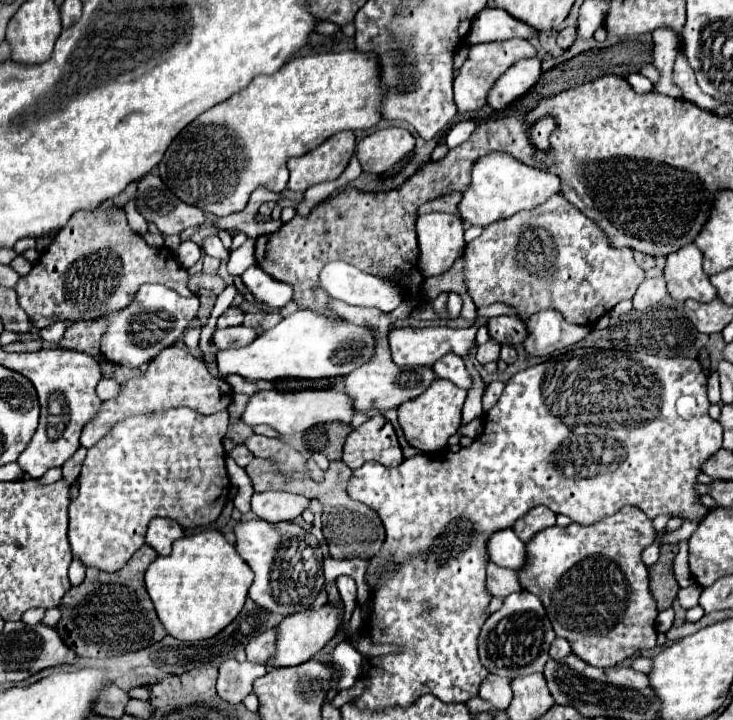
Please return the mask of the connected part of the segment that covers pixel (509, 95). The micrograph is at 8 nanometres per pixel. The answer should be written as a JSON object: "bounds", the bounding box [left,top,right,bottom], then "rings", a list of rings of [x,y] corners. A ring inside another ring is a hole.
{"bounds":[486,57,542,111],"rings":[[[538,57],[516,61],[514,65],[510,65],[510,69],[506,69],[506,73],[502,73],[502,77],[498,77],[498,83],[494,83],[494,87],[490,89],[486,97],[488,105],[496,111],[506,109],[538,81],[540,71],[542,69]]]}

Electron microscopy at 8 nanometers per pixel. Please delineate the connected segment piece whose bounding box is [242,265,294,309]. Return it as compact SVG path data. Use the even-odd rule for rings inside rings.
M252 265L250 269L246 269L246 273L242 275L242 281L250 289L250 293L260 303L266 303L268 307L276 307L276 309L278 307L284 307L294 297L292 285L288 285L284 281L272 279L258 265Z

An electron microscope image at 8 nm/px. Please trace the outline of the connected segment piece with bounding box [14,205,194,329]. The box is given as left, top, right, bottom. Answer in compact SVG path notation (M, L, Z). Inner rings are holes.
M112 205L74 213L66 229L54 237L32 271L20 277L14 289L20 307L28 313L34 327L44 329L60 319L88 321L124 309L142 283L166 285L182 297L194 295L186 285L188 271L176 263L174 255L166 247L156 249L146 245L146 241L128 227L124 207Z

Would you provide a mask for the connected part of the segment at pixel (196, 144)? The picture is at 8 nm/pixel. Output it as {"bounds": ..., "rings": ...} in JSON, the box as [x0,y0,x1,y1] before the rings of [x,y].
{"bounds":[158,51,384,217],"rings":[[[342,51],[290,59],[274,75],[254,77],[246,89],[214,105],[198,119],[194,119],[184,131],[180,131],[180,135],[170,143],[168,151],[158,163],[158,173],[166,187],[188,205],[196,205],[216,217],[238,213],[246,207],[248,197],[254,189],[266,187],[274,193],[280,193],[286,187],[286,161],[290,157],[298,157],[316,149],[338,131],[374,127],[380,119],[378,103],[382,95],[384,91],[380,89],[378,61],[374,53]]]}

